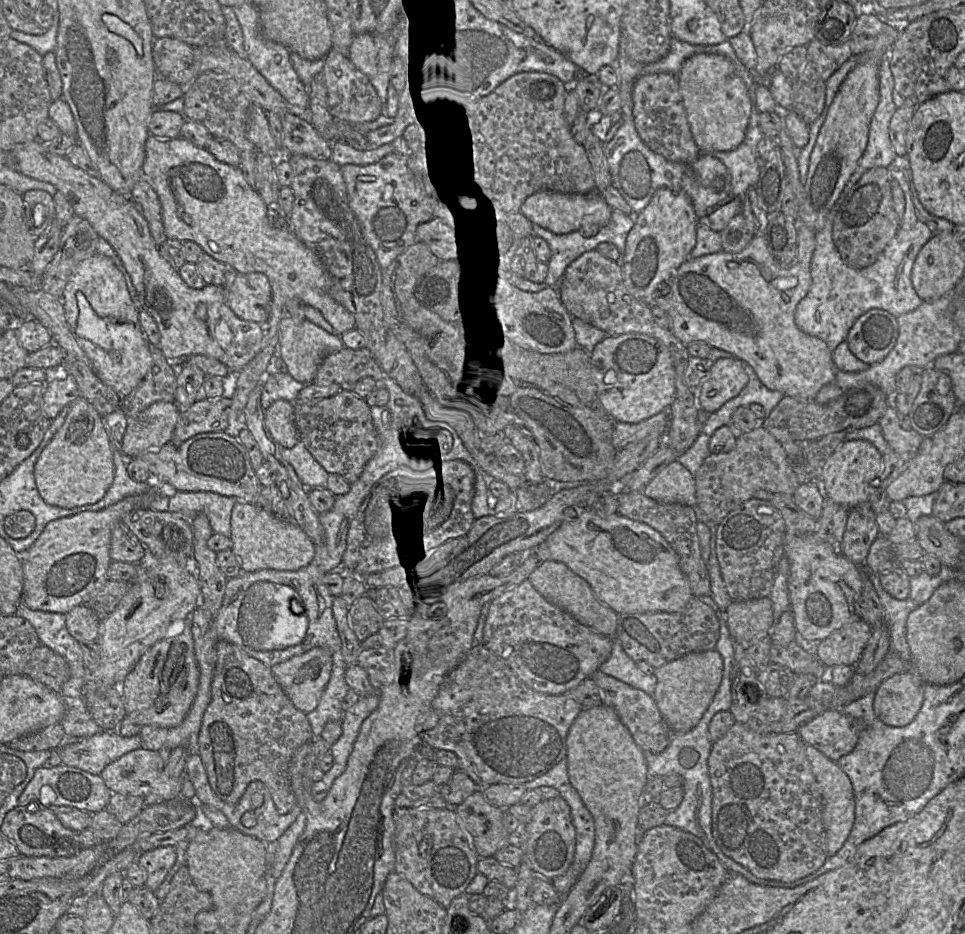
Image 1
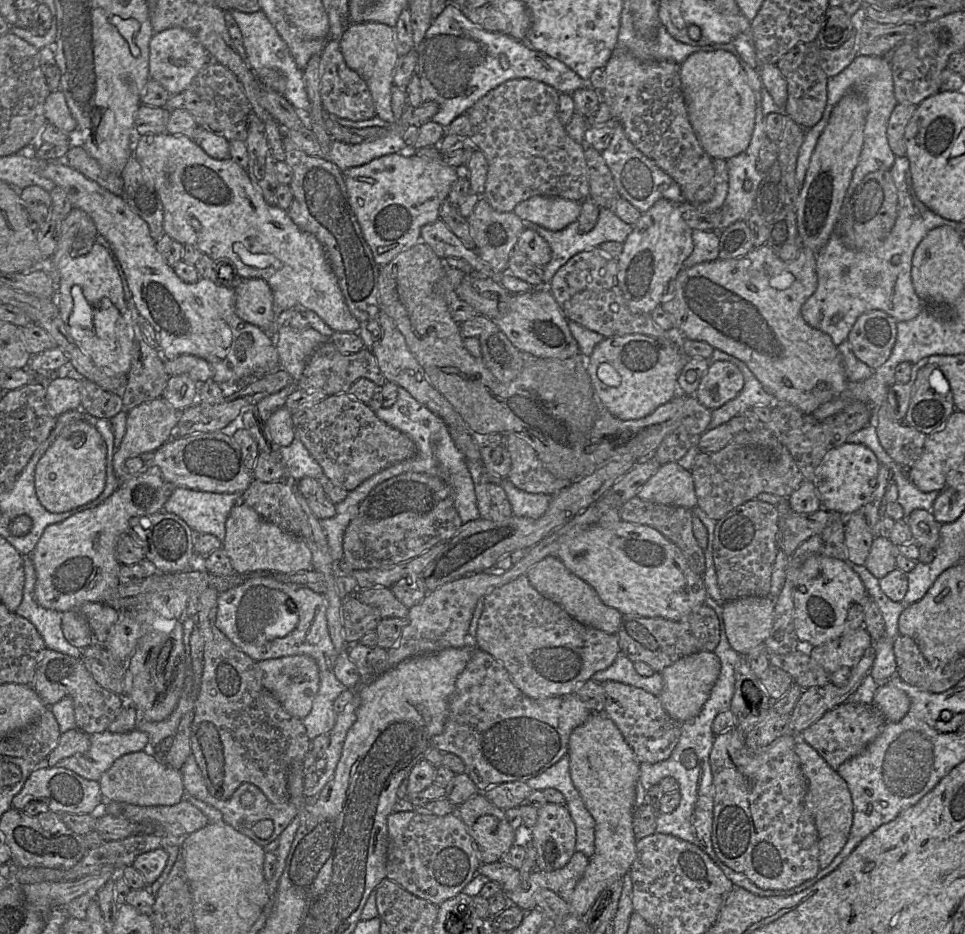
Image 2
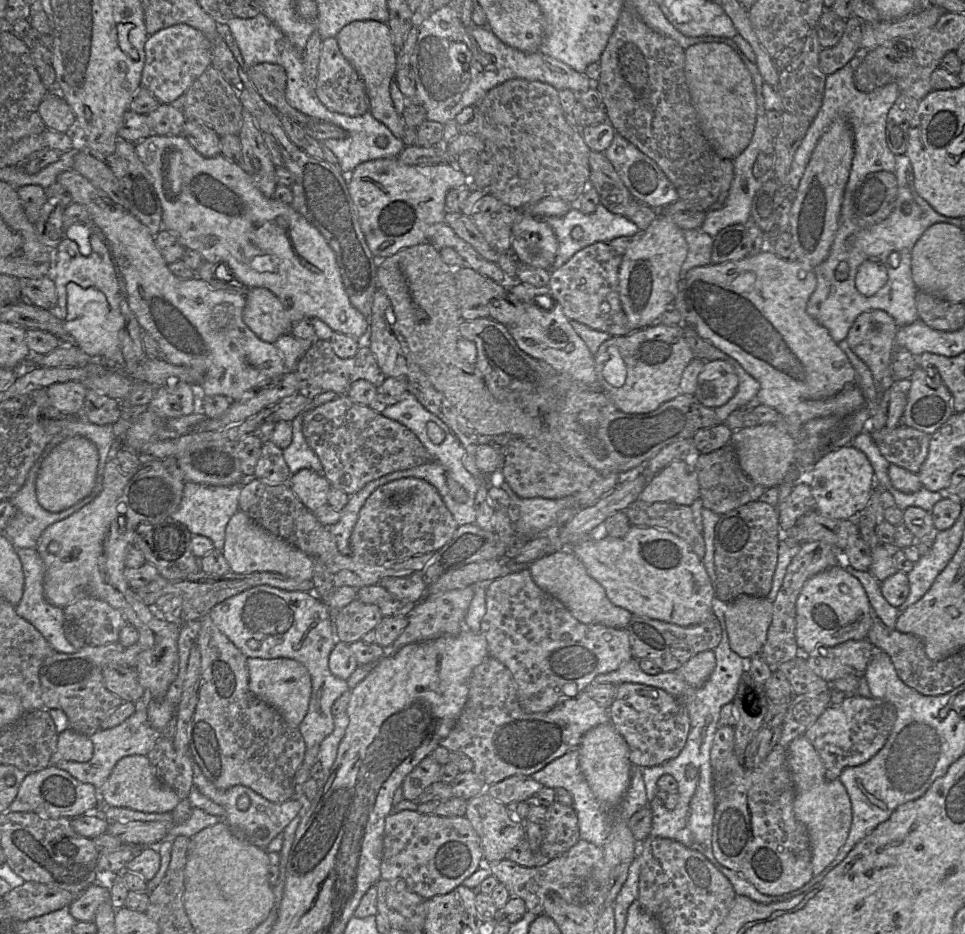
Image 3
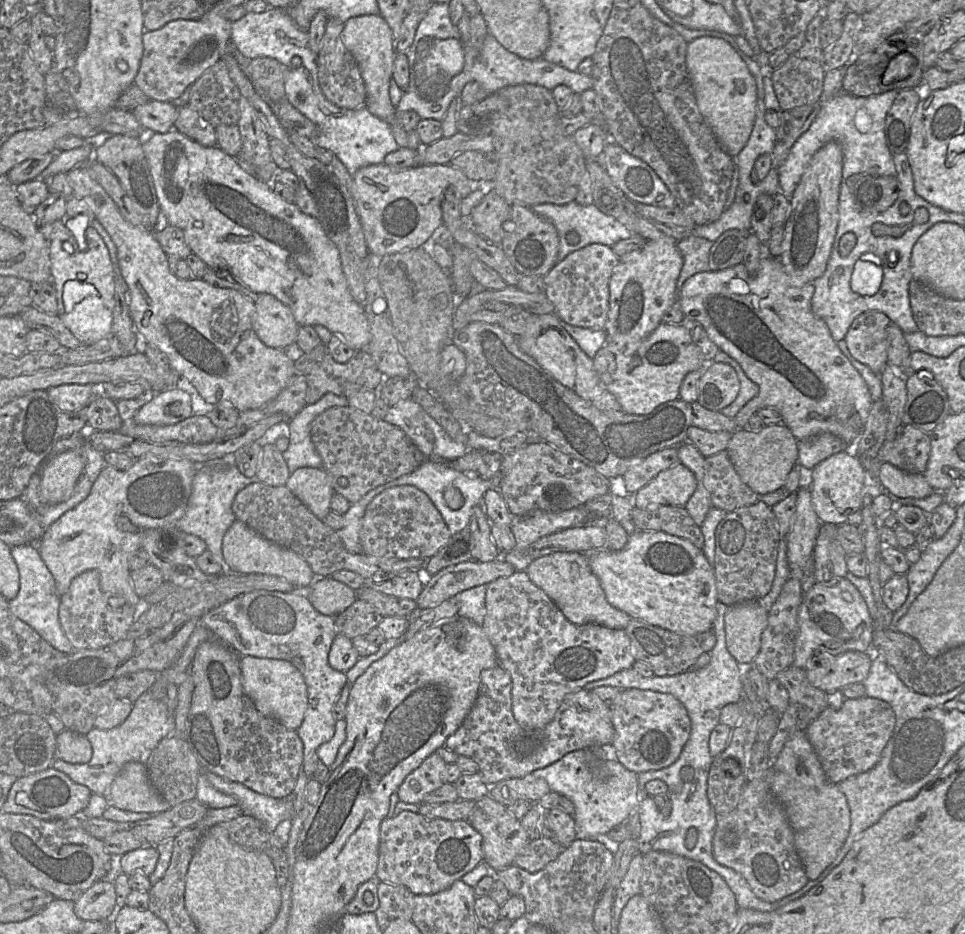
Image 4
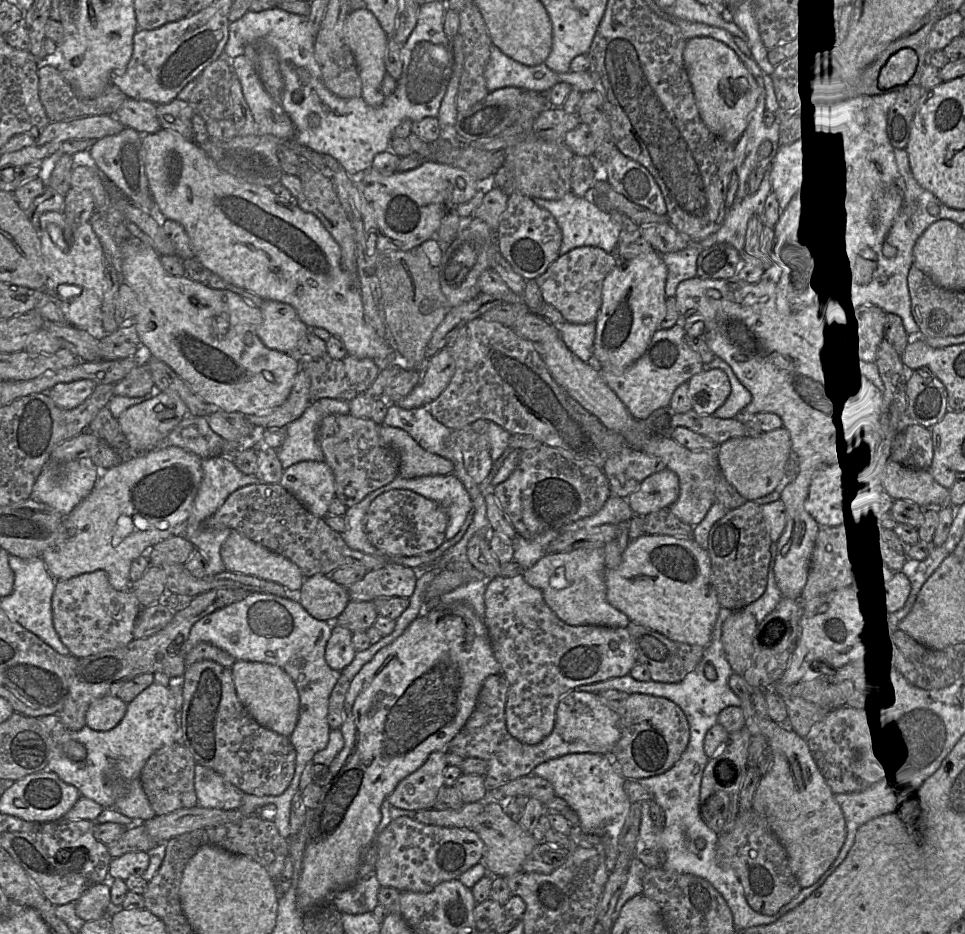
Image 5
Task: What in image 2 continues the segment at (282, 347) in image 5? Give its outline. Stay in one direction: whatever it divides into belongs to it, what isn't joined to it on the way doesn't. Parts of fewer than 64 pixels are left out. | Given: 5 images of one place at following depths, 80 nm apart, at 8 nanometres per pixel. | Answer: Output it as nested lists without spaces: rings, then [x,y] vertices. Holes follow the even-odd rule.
[[[261,278],[243,279],[234,289],[235,313],[243,321],[268,330],[273,321],[273,295]]]

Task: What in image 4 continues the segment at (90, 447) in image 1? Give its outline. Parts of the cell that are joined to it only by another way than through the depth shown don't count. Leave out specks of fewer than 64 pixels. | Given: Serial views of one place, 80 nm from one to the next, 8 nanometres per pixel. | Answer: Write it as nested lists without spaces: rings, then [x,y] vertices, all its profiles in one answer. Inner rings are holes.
[[[64,451],[51,460],[44,460],[40,483],[41,501],[50,505],[68,500],[84,470],[84,461],[77,451]]]

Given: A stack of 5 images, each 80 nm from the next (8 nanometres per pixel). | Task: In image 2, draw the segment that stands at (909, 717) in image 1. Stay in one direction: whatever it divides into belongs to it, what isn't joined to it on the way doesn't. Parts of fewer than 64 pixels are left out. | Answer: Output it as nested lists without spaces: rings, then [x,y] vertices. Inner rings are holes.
[[[887,681],[879,683],[874,696],[874,705],[886,722],[899,722],[909,711],[910,699],[904,691]]]

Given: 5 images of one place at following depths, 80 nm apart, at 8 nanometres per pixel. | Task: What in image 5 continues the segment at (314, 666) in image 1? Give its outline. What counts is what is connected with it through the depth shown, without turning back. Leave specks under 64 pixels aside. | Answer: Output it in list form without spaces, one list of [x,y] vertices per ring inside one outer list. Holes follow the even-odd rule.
[[[235,661],[231,667],[238,699],[261,726],[289,737],[299,717],[299,693],[293,679],[279,666],[252,661]]]

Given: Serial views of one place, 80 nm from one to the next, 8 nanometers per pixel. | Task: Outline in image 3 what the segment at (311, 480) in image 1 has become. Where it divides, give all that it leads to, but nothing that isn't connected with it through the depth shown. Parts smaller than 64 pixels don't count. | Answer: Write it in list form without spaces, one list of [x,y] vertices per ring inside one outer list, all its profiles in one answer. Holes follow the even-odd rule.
[[[304,412],[300,413],[291,421],[292,442],[282,451],[282,454],[291,475],[302,469],[311,469],[323,474],[323,466],[318,456],[307,444],[302,432],[303,414]]]

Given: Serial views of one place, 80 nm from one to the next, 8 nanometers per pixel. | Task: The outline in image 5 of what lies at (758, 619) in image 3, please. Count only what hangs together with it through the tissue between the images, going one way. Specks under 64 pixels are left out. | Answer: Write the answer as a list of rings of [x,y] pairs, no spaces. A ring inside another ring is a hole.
[[[745,608],[734,610],[723,622],[722,643],[734,673],[743,675],[751,665],[757,626],[755,616]]]

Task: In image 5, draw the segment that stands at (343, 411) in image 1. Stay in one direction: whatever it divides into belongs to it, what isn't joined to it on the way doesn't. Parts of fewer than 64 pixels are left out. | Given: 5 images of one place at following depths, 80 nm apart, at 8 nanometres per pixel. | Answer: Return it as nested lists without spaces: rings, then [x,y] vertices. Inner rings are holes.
[[[333,414],[326,416],[320,423],[317,440],[324,455],[324,461],[334,474],[335,497],[346,507],[359,503],[369,493],[391,483],[399,475],[399,458],[379,435],[379,425],[372,419],[362,419],[347,415]]]

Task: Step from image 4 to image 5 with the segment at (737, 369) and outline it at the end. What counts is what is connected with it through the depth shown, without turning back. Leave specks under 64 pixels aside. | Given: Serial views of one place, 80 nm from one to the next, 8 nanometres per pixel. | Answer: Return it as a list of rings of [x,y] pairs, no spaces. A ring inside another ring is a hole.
[[[715,356],[705,368],[720,368],[726,372],[731,383],[731,393],[725,403],[718,408],[714,416],[722,419],[734,418],[739,415],[743,409],[752,400],[752,394],[746,385],[737,377],[732,367],[722,358]]]

